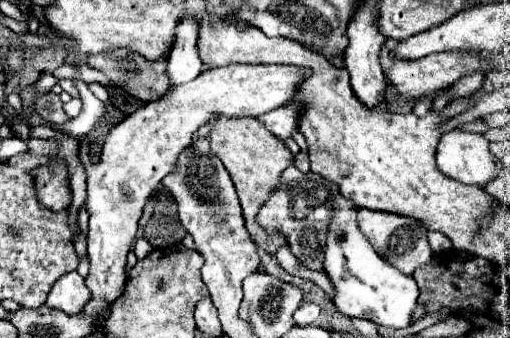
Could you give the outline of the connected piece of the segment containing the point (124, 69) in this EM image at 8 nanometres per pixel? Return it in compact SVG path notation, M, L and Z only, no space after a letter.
M117 49L109 53L109 57L105 57L105 53L87 57L89 67L105 73L113 81L119 81L123 91L143 103L155 101L159 93L169 89L165 61L167 57L161 57L161 61L145 61L143 57L137 57L137 53L125 53L125 49Z

